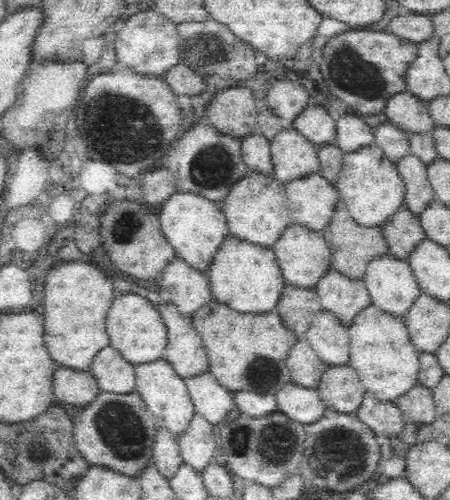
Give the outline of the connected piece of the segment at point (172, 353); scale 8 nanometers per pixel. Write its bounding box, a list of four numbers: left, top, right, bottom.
[155,297,208,379]

